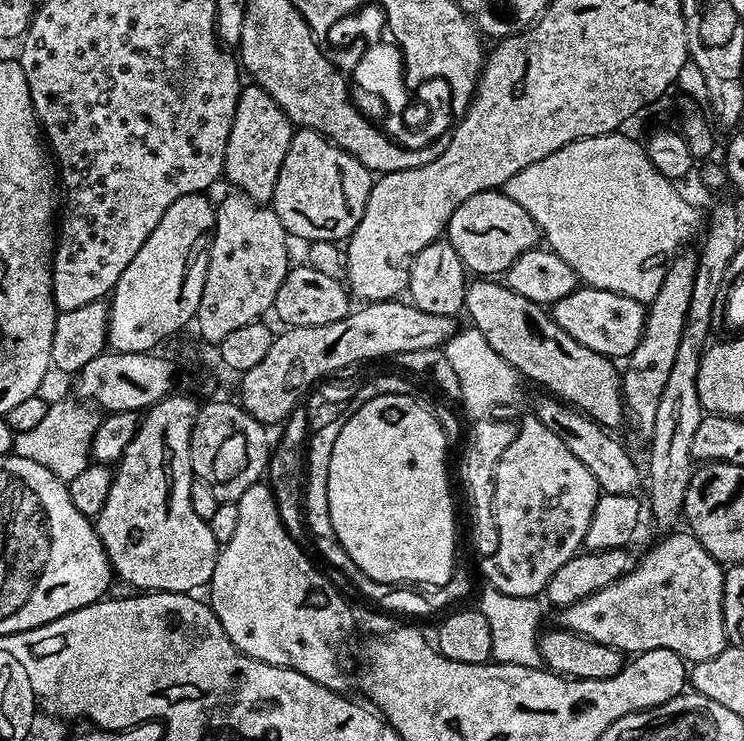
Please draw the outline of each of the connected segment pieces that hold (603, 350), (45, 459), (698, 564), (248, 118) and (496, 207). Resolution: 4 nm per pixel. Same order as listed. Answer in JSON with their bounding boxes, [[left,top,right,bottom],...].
[[550,286,645,358],[14,400,98,482],[559,530,726,662],[223,82,294,205],[446,190,541,278]]

